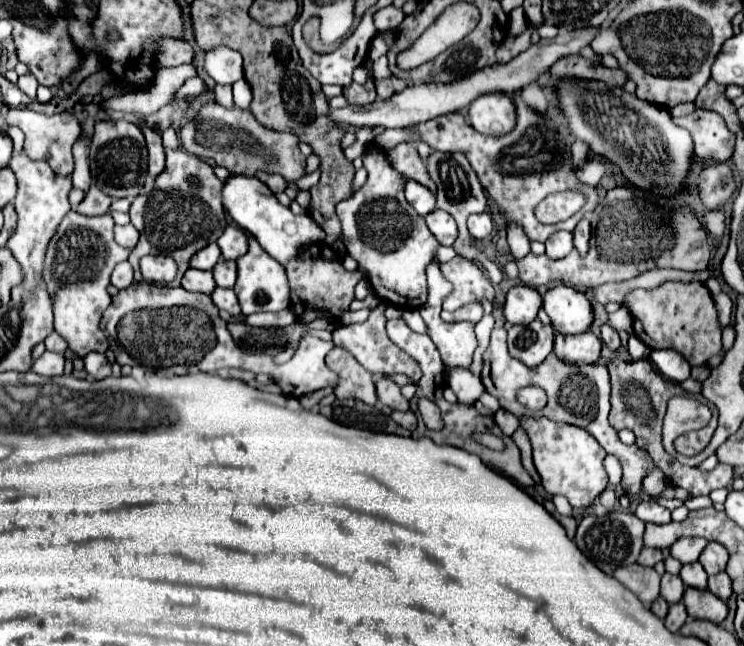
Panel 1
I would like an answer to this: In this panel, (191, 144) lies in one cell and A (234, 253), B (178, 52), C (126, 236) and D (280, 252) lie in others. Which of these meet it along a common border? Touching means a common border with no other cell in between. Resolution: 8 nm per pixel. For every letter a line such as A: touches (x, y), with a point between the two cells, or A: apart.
A: apart
B: apart
C: apart
D: touches (244, 175)

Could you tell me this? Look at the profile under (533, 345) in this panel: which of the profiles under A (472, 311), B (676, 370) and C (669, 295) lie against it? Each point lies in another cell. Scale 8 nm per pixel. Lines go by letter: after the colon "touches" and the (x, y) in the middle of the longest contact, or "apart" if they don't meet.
A: apart
B: apart
C: apart

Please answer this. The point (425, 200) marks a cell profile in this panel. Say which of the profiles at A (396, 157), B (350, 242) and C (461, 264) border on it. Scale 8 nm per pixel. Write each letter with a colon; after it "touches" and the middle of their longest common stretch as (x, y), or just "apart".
A: touches (422, 184)
B: touches (409, 202)
C: apart

